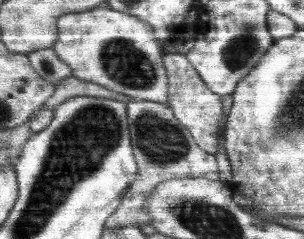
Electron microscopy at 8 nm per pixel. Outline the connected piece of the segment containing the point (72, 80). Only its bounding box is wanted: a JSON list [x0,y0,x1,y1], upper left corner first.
[45,76,132,109]

